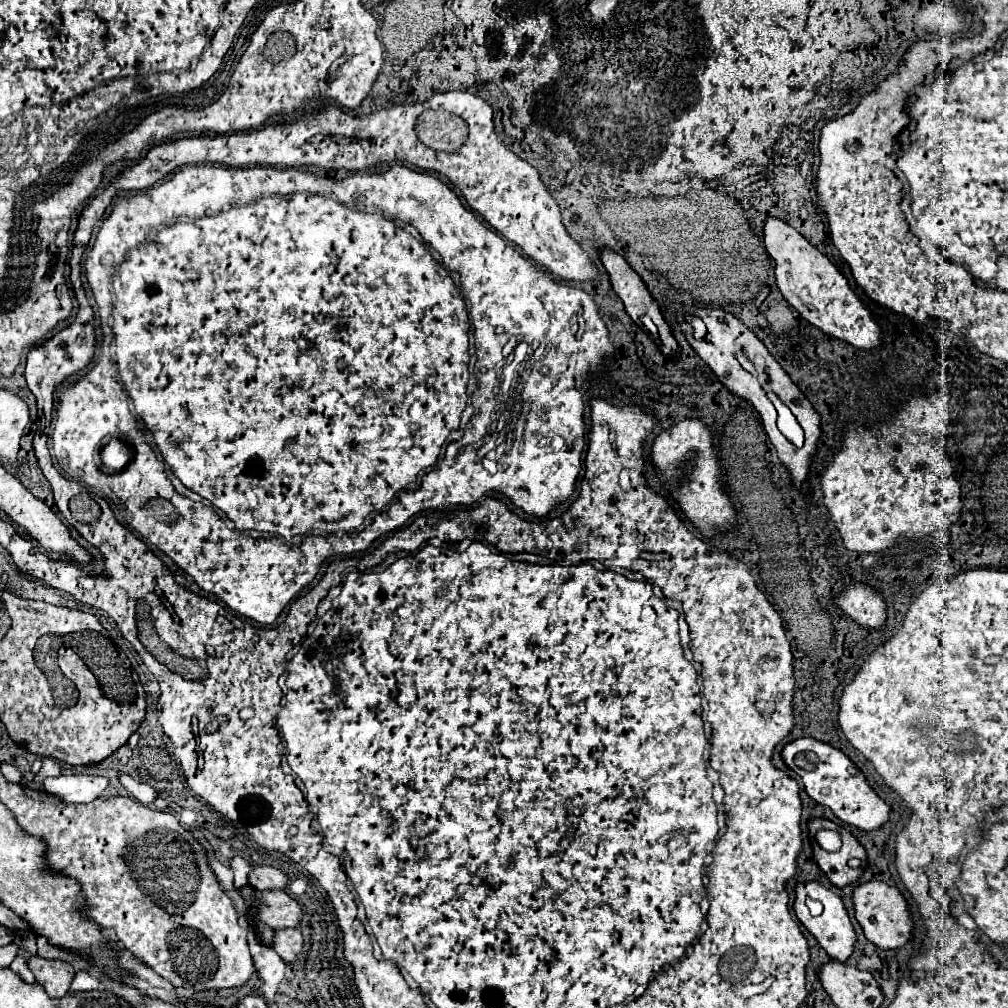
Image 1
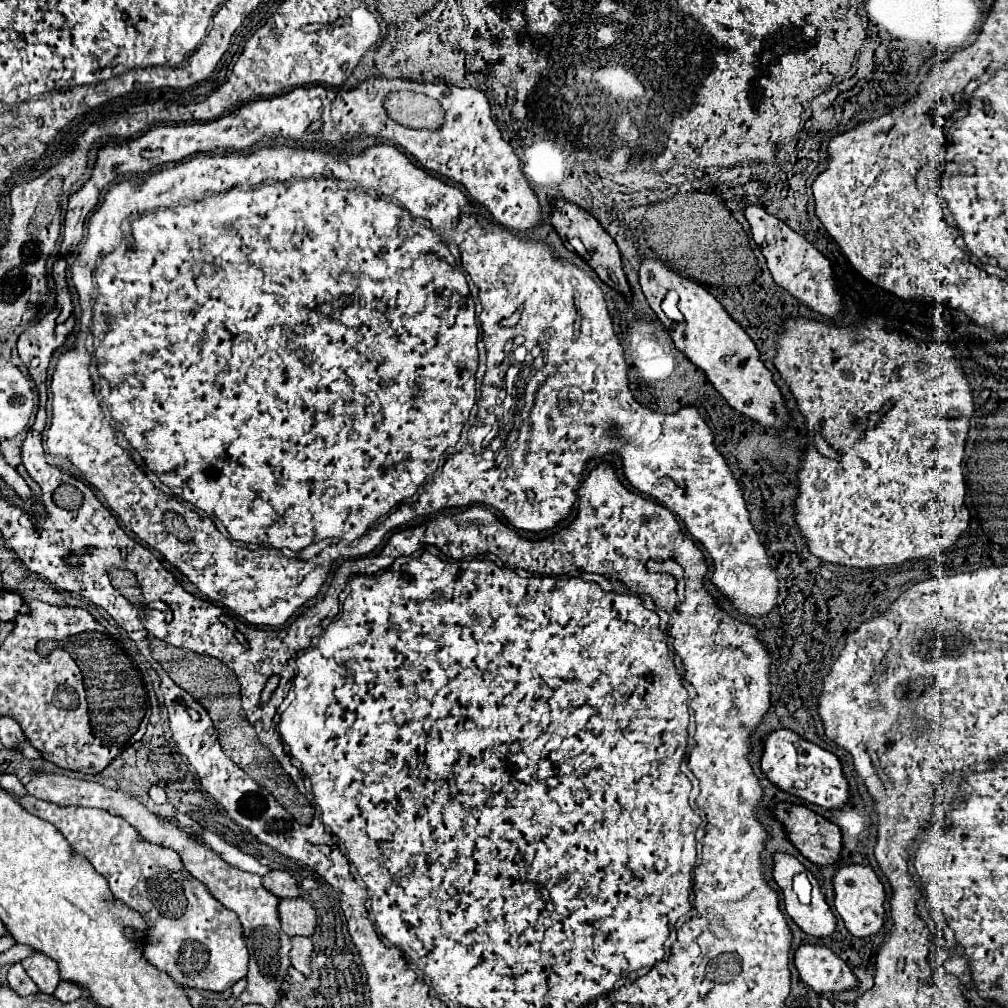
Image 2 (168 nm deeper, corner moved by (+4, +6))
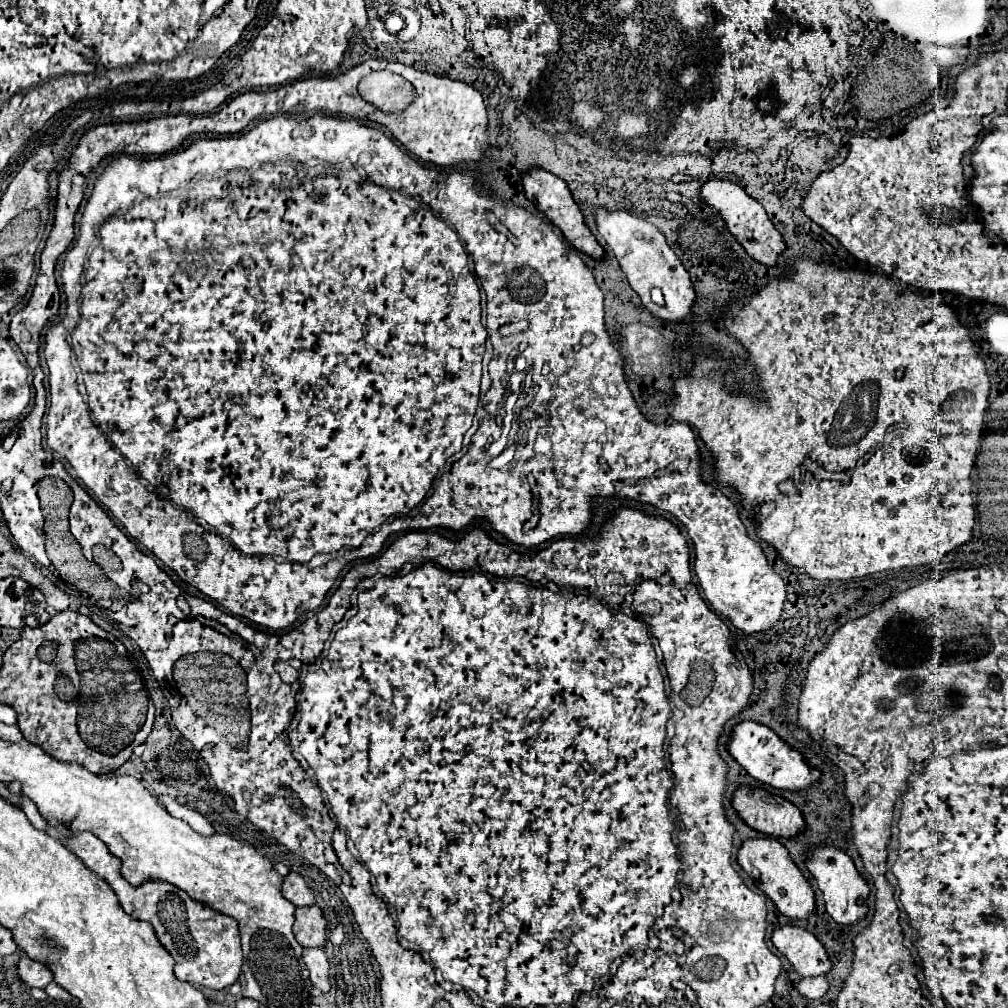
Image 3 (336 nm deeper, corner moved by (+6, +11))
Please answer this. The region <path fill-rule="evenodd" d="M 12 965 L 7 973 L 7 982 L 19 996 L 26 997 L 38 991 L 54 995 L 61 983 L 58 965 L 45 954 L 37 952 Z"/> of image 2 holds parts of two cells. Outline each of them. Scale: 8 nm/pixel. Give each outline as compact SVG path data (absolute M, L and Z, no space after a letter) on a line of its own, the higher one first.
M35 953L21 961L28 977L38 986L42 994L54 995L57 985L61 983L58 965L49 956Z
M13 963L12 965L7 973L7 982L14 993L24 997L37 993L38 986L28 977L27 972L23 969L23 965L20 963Z

